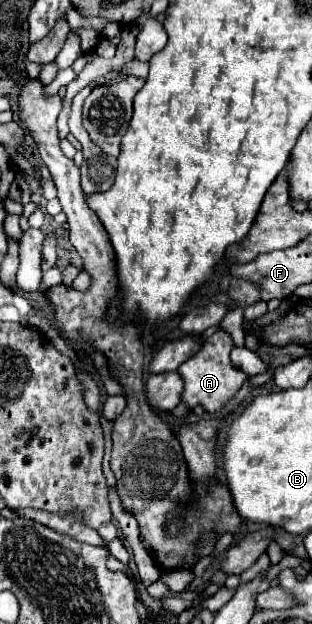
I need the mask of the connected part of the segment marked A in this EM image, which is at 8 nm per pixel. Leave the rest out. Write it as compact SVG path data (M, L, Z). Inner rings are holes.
M223 329L215 331L211 337L205 339L203 343L203 349L191 357L189 361L185 361L177 371L179 375L183 377L183 383L185 383L185 389L183 389L183 401L189 405L189 407L195 407L195 405L203 405L207 411L219 411L231 397L233 393L247 381L247 373L239 367L233 365L229 353L233 351L235 343L231 339L231 335Z

